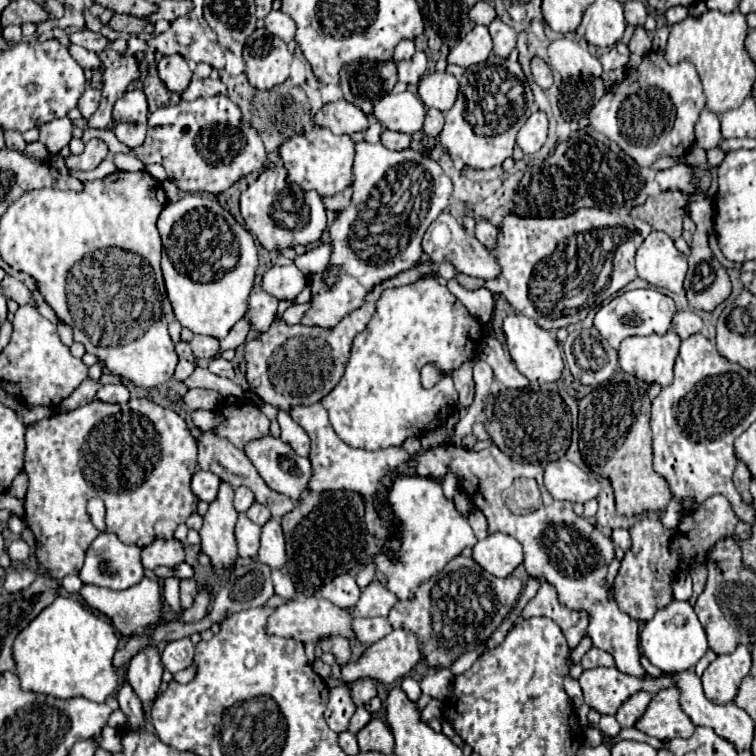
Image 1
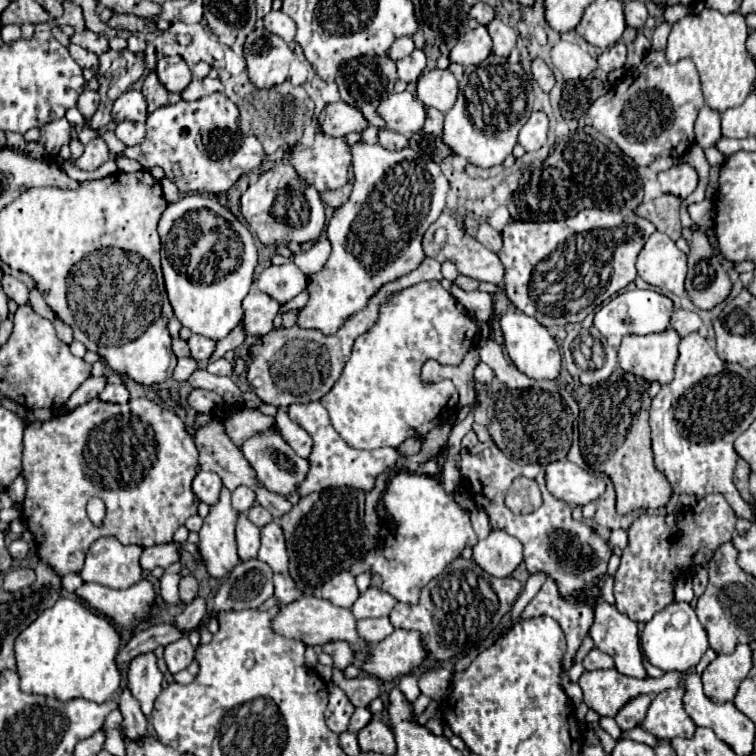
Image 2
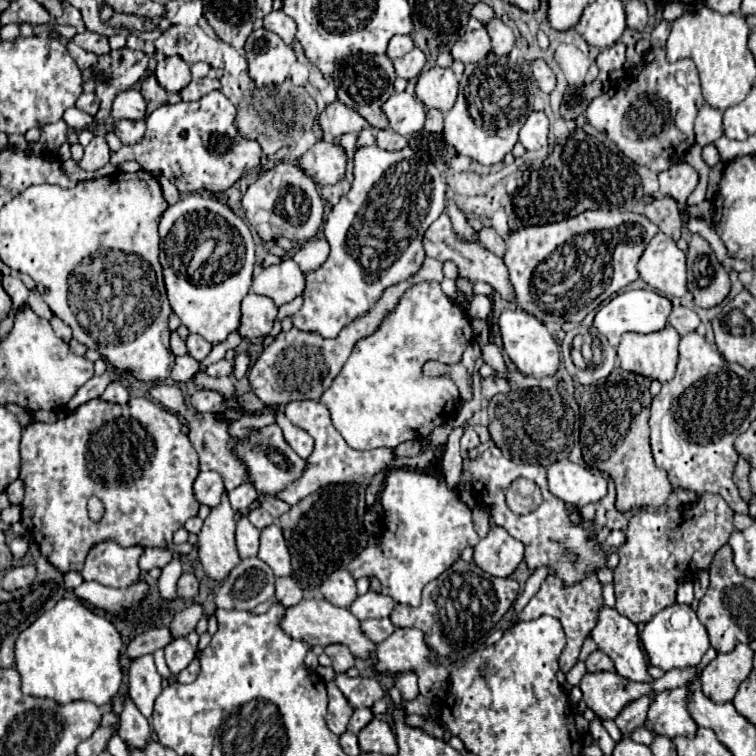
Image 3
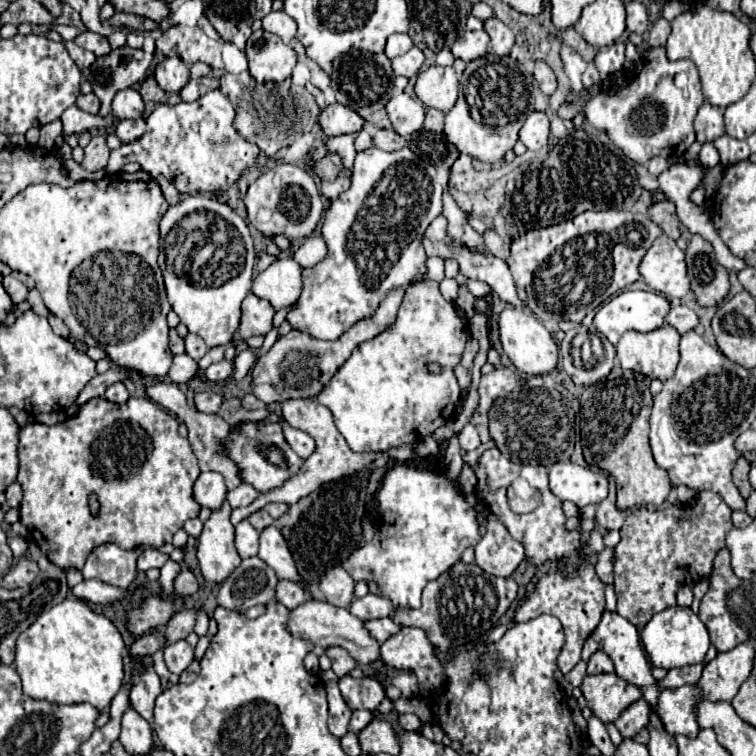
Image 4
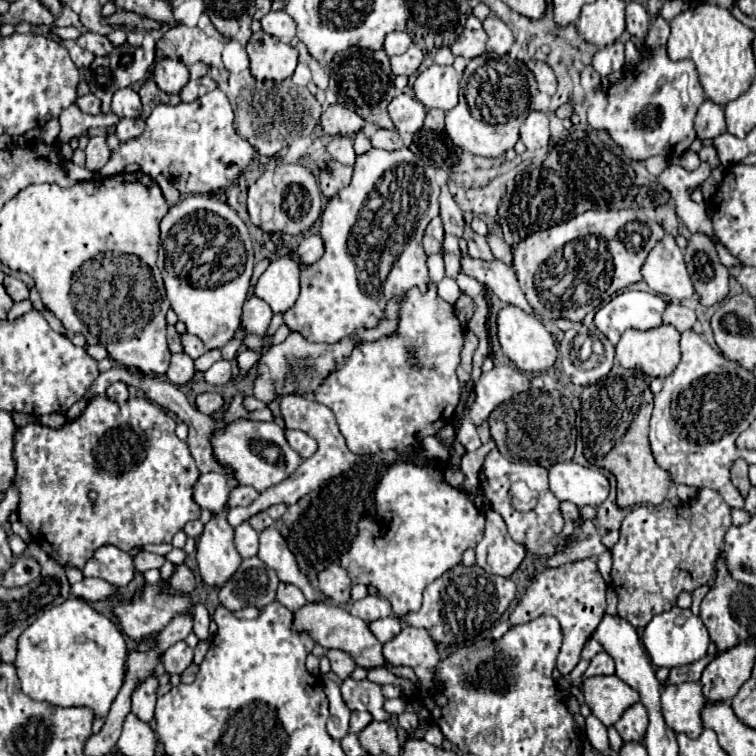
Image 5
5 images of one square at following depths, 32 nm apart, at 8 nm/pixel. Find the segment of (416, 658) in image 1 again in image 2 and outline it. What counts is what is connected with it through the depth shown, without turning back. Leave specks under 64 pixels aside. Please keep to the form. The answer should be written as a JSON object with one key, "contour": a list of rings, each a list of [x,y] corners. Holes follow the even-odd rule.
{"contour":[[[394,630],[382,642],[374,644],[368,652],[368,658],[362,666],[350,664],[344,668],[346,678],[356,678],[366,672],[384,682],[392,682],[416,666],[420,666],[426,658],[426,650],[422,646],[420,634],[414,630]]]}

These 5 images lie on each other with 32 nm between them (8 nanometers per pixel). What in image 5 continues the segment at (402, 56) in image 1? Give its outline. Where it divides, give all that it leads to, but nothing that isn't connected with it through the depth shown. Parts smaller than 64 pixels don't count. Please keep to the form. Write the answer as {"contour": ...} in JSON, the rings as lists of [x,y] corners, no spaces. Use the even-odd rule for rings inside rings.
{"contour":[[[392,32],[386,36],[384,50],[388,56],[396,56],[396,54],[404,54],[410,44],[412,44],[412,40],[406,32]]]}

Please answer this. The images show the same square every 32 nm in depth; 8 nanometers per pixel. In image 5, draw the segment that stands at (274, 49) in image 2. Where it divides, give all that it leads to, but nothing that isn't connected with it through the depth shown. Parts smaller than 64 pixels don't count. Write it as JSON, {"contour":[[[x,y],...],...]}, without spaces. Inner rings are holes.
{"contour":[[[256,32],[246,44],[246,52],[250,58],[250,72],[256,80],[276,80],[292,76],[298,60],[298,52],[280,42],[276,36],[268,32]]]}

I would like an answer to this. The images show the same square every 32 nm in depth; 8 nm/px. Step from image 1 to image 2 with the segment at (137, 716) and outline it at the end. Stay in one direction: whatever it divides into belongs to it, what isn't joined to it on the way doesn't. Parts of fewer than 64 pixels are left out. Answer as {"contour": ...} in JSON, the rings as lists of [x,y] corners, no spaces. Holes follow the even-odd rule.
{"contour":[[[124,688],[122,692],[120,692],[120,712],[122,712],[122,716],[124,716],[124,722],[122,722],[122,726],[120,726],[120,730],[122,730],[122,736],[124,738],[132,738],[132,740],[136,740],[136,738],[142,738],[148,730],[146,730],[146,726],[148,726],[148,720],[146,720],[146,716],[142,714],[142,710],[140,710],[140,704],[136,704],[136,698],[132,696],[132,692],[128,692],[128,688]]]}

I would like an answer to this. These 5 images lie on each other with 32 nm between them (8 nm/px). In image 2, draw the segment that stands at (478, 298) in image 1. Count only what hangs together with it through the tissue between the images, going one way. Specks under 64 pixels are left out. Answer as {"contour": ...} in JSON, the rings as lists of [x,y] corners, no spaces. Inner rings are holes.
{"contour":[[[452,282],[450,290],[452,290],[452,296],[466,306],[468,314],[474,320],[478,320],[478,322],[488,322],[490,320],[490,316],[492,316],[492,296],[488,292],[480,292],[480,290],[464,292],[454,282]]]}

